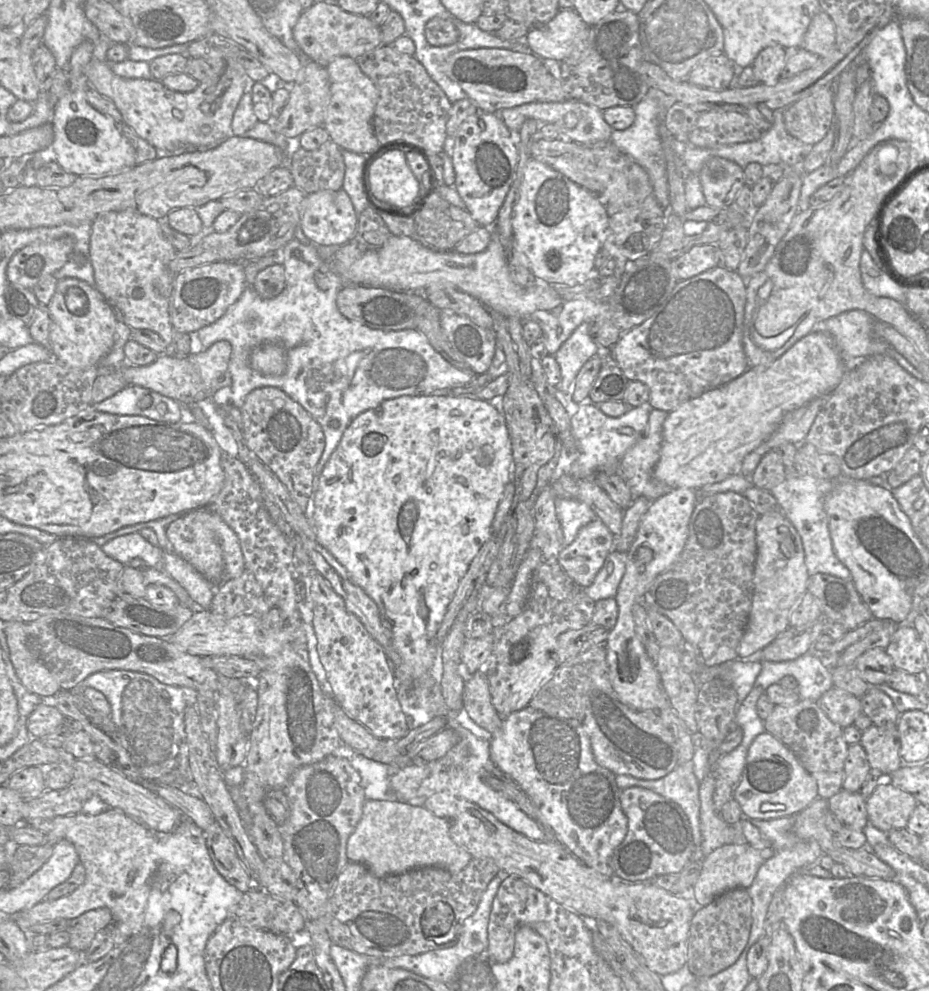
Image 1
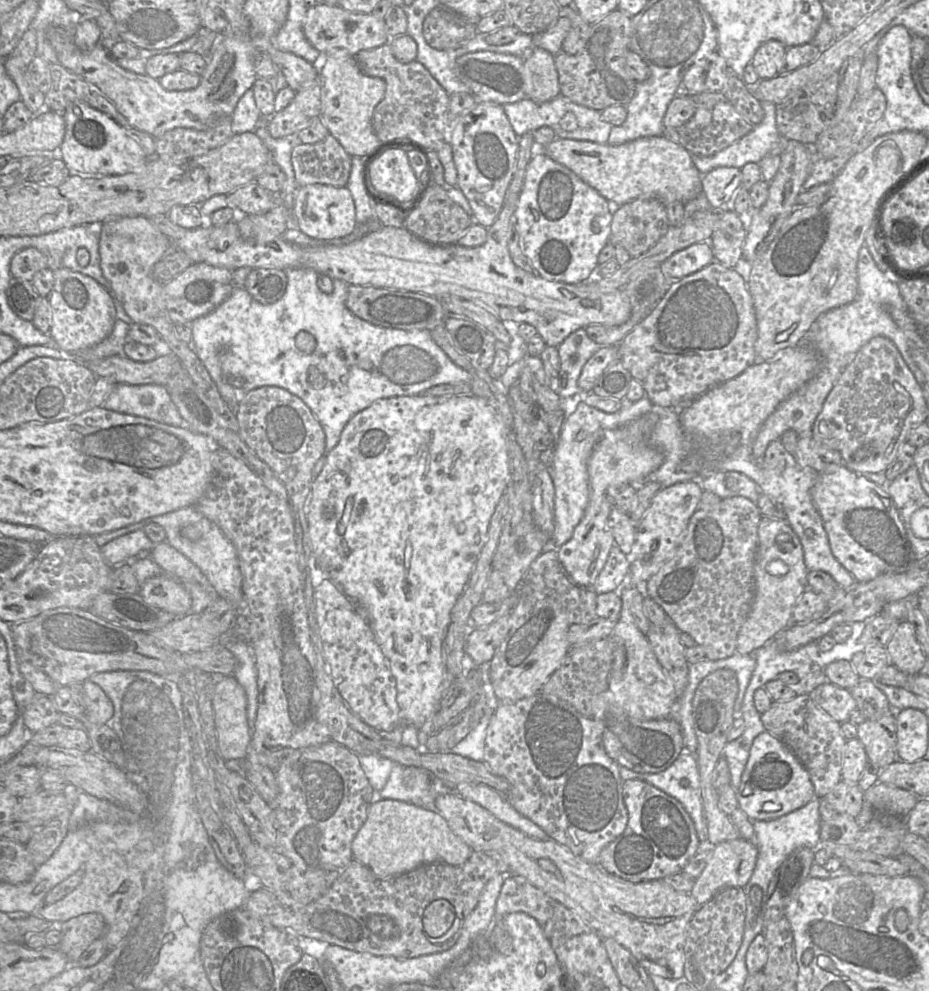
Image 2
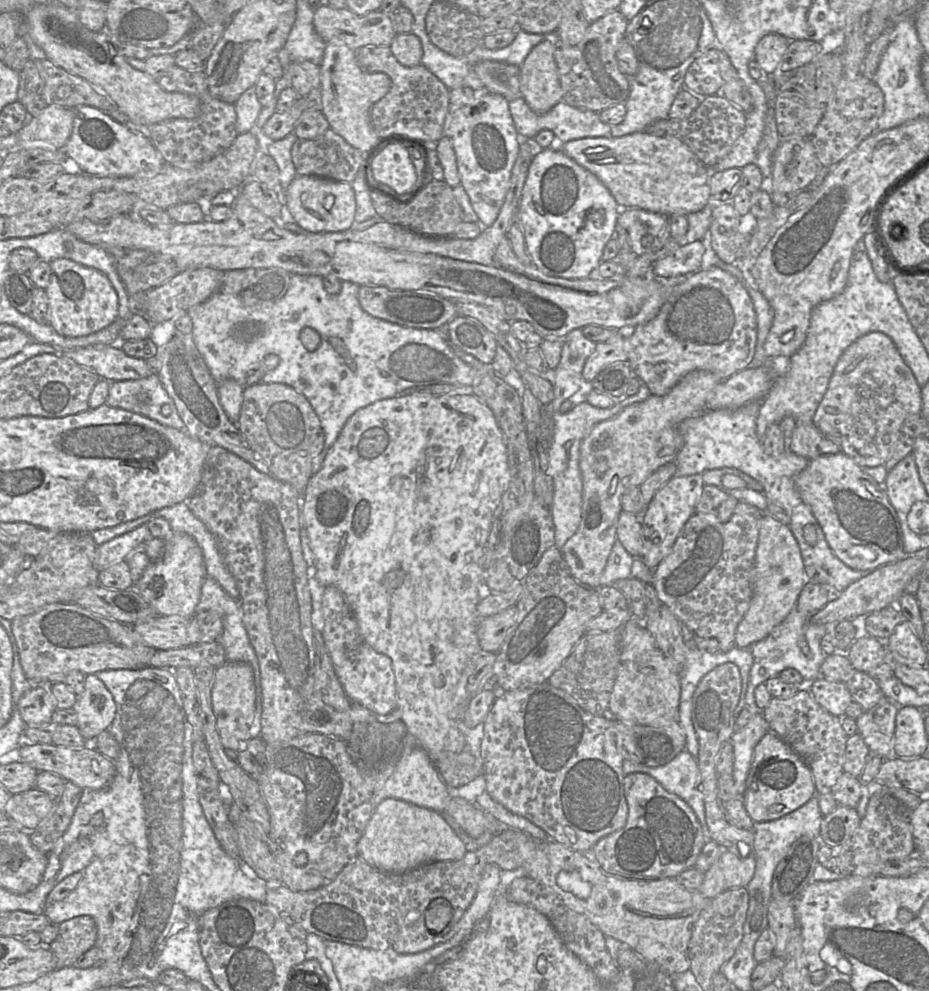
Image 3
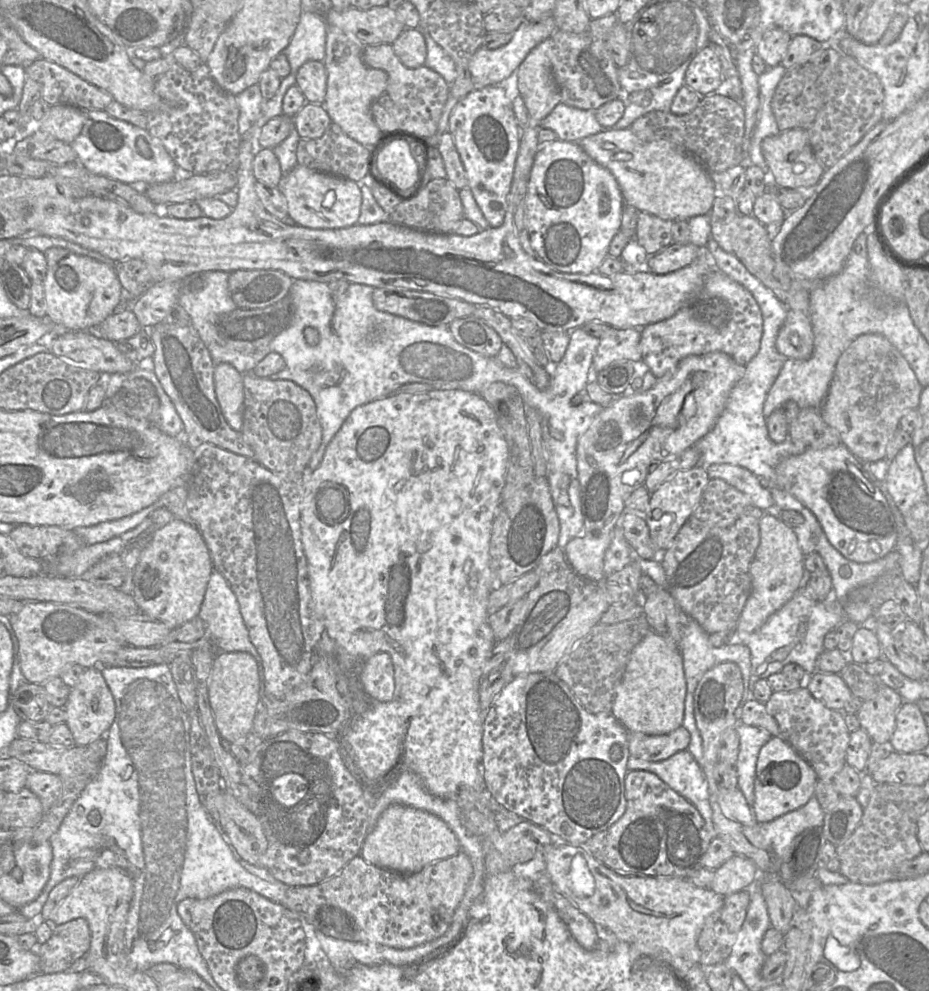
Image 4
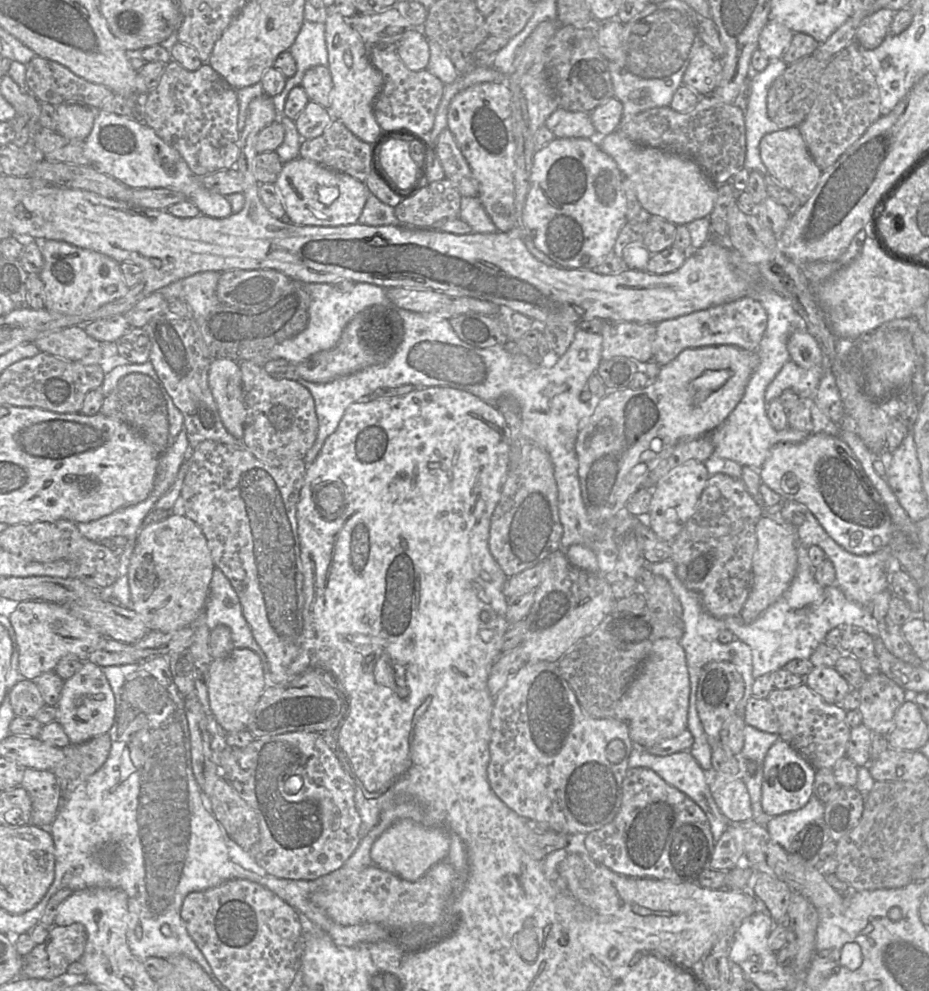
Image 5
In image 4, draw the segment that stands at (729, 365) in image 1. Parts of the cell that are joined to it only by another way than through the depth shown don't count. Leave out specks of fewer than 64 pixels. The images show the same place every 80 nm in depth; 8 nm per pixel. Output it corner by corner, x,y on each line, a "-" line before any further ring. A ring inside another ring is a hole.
715,269
708,273
700,290
690,297
673,316
641,329
641,362
657,379
671,374
679,362
690,355
723,352
737,364
746,366
759,350
762,329
762,314
752,294
741,284

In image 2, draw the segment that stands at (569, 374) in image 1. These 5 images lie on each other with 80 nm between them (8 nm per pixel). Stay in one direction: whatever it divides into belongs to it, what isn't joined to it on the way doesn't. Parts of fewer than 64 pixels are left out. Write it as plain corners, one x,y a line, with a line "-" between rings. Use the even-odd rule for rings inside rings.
585,328
571,333
557,346
560,359
557,395
567,398
579,391
578,378
587,360
602,346
592,341

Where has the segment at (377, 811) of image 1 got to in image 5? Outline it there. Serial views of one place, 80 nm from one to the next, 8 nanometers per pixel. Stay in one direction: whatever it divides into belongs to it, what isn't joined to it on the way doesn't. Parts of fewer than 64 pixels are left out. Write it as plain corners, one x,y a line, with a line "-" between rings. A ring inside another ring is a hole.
411,819
392,823
373,843
370,857
376,866
407,881
420,879
434,864
445,860
450,838
442,826
425,826

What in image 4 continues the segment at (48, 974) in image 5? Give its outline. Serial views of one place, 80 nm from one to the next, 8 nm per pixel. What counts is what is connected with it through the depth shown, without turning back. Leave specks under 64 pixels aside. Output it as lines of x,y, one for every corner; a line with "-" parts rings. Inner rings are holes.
77,918
64,924
53,925
51,937
43,944
34,948
39,956
39,971
41,974
64,972
79,958
84,957
90,949
91,931
84,918

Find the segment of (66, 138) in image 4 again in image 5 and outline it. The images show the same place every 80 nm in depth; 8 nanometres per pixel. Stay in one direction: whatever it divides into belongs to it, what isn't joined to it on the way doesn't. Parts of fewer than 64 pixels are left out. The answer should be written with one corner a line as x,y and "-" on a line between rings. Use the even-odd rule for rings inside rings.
61,104
56,107
56,133
84,141
90,134
98,108
80,104

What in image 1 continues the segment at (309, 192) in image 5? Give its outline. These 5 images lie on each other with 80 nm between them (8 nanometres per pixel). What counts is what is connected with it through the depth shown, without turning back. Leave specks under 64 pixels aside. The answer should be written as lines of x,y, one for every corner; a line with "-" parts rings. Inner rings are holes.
343,189
321,190
307,194
301,204
299,226
311,243
322,246
344,245
355,235
357,223
358,216
353,203

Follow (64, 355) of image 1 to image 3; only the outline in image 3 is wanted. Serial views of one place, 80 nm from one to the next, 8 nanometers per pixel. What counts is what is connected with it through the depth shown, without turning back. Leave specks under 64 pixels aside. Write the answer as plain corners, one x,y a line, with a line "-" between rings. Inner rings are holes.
66,258
55,259
49,265
50,283
45,289
50,307
49,324
59,335
87,336
106,328
119,317
117,292
102,272

